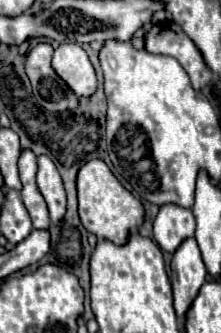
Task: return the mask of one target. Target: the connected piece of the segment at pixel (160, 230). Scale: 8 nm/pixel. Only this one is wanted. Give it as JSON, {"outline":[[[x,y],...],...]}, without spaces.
{"outline":[[[174,204],[160,206],[160,212],[154,220],[154,240],[164,252],[174,254],[184,240],[194,238],[194,230],[196,220],[190,210]]]}

